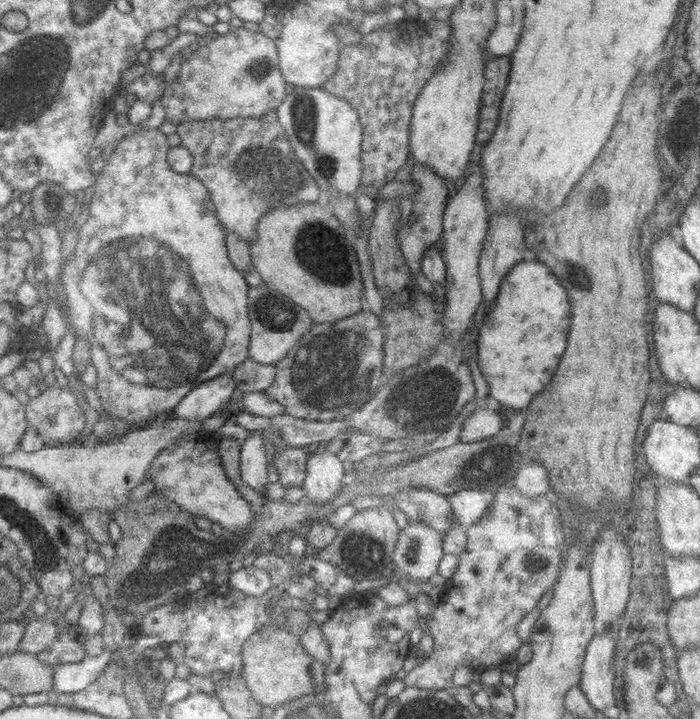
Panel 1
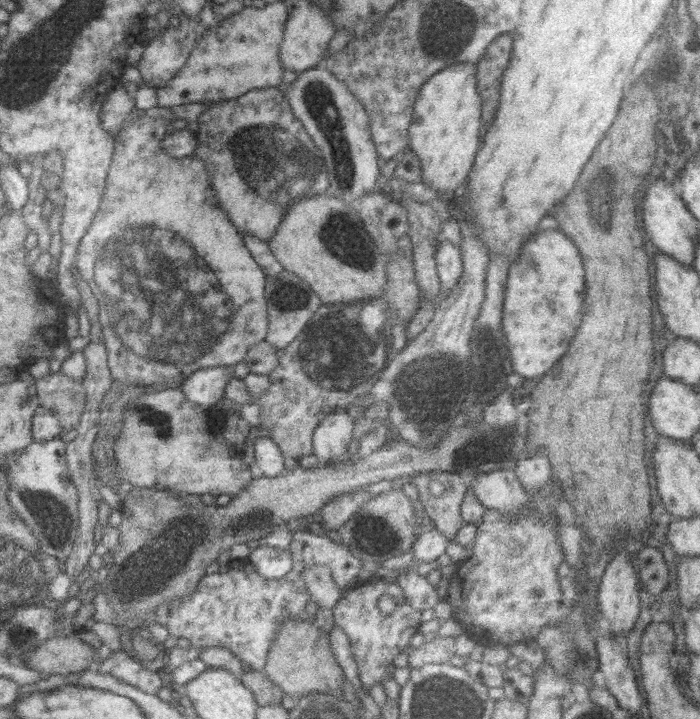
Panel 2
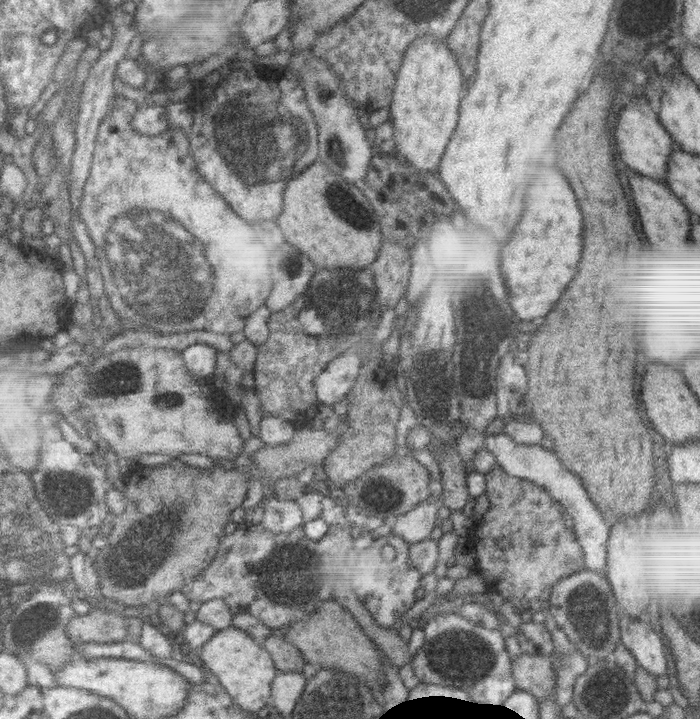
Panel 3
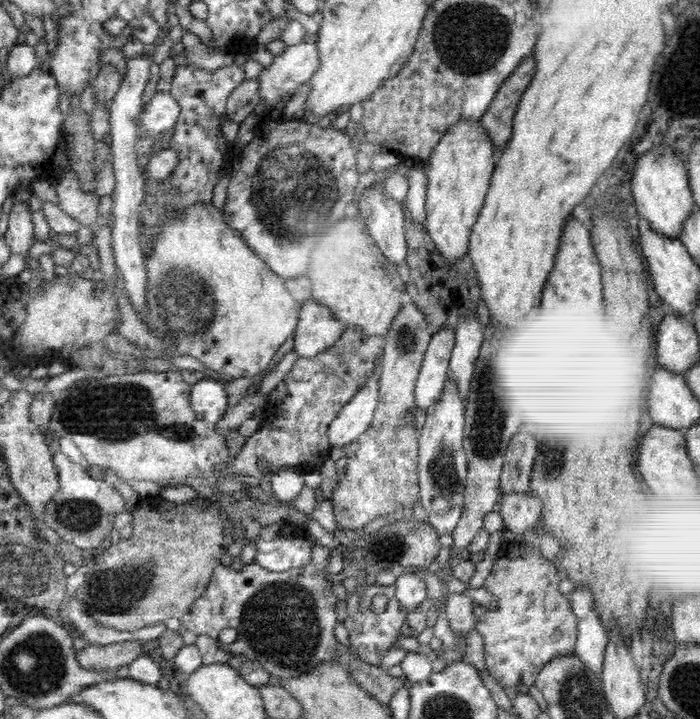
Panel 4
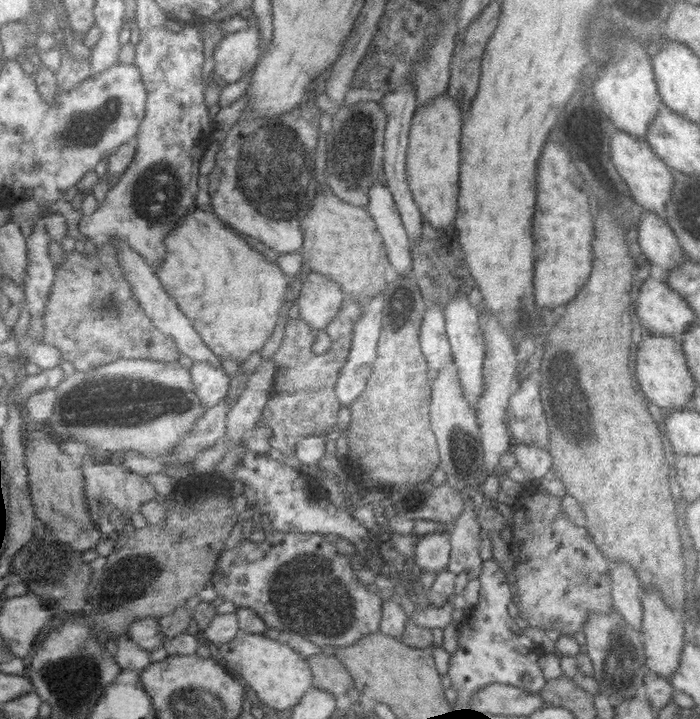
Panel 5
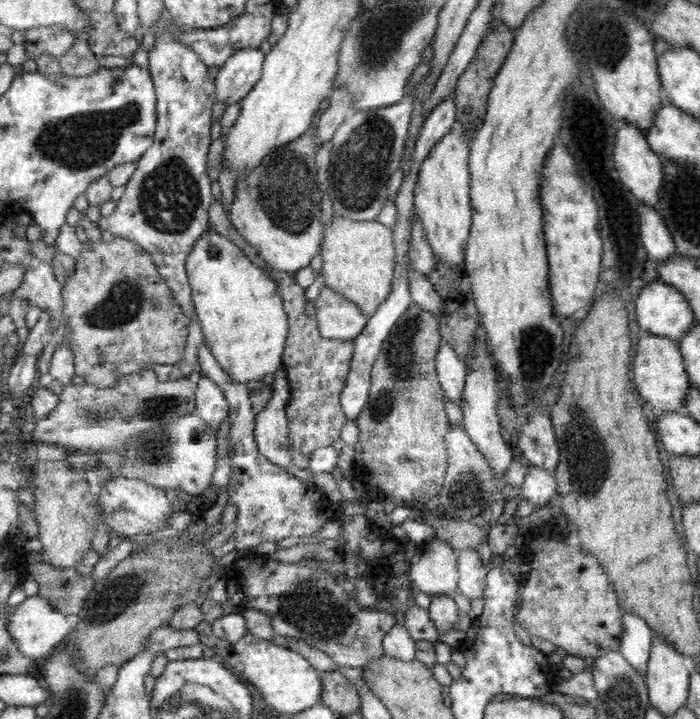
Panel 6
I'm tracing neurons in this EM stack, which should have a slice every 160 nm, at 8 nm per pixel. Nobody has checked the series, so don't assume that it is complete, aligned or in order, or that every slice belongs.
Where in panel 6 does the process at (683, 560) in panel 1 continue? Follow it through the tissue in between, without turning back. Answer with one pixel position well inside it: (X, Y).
(682, 436)

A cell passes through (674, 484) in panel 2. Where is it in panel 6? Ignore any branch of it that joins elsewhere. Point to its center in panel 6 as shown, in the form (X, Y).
(661, 380)

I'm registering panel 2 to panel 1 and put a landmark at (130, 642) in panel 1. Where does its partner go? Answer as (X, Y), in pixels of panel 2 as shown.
(145, 621)

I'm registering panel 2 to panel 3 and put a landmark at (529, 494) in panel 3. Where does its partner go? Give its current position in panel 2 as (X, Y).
(522, 547)

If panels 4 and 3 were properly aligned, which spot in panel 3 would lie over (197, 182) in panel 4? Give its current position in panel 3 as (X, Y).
(162, 151)

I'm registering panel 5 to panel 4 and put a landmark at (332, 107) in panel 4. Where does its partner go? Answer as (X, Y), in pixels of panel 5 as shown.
(302, 68)

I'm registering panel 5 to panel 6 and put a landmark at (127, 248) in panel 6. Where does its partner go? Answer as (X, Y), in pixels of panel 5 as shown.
(116, 244)

